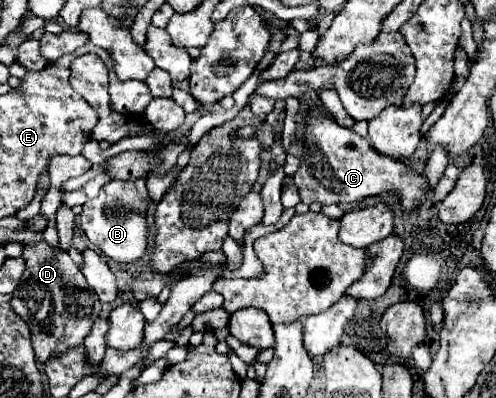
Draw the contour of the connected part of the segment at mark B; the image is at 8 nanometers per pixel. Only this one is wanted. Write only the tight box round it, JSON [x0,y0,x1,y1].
[81,179,149,263]

